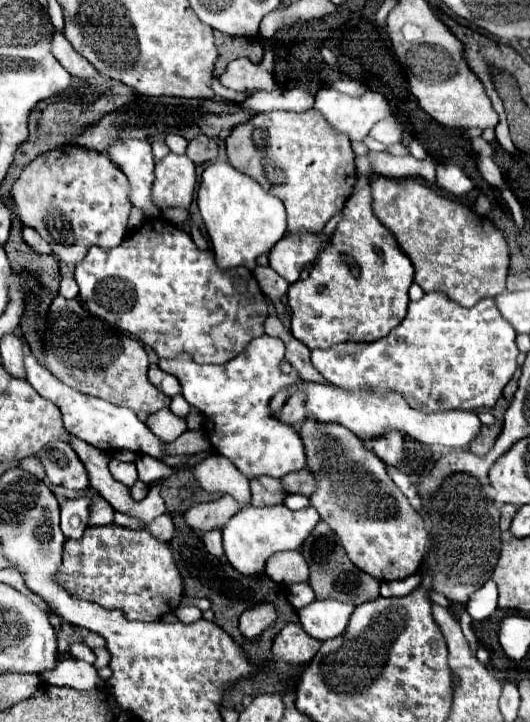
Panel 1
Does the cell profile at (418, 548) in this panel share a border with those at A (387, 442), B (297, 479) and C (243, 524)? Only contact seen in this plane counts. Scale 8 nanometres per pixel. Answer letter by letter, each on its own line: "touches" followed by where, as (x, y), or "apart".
A: touches (374, 452)
B: touches (313, 479)
C: touches (316, 510)

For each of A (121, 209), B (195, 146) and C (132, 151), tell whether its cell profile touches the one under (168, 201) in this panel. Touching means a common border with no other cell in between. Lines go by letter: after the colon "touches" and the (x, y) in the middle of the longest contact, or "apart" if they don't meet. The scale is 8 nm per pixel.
A: apart
B: touches (190, 158)
C: touches (152, 185)

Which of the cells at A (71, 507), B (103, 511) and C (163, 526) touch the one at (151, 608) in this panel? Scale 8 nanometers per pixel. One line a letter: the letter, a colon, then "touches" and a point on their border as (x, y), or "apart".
A: touches (80, 537)
B: touches (100, 525)
C: touches (153, 535)

